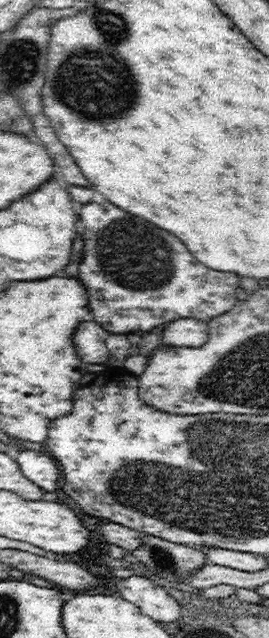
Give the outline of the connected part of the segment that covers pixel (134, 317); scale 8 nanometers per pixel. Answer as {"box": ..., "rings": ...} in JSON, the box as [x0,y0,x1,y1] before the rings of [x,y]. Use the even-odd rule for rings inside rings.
{"box":[79,201,240,334],"rings":[[[109,201],[103,205],[87,203],[83,206],[81,221],[85,225],[85,253],[79,265],[79,279],[89,289],[95,321],[107,332],[129,334],[131,331],[151,331],[179,317],[195,317],[207,323],[209,319],[231,311],[238,302],[235,289],[240,287],[240,279],[237,273],[205,267],[175,235],[115,207]]]}

